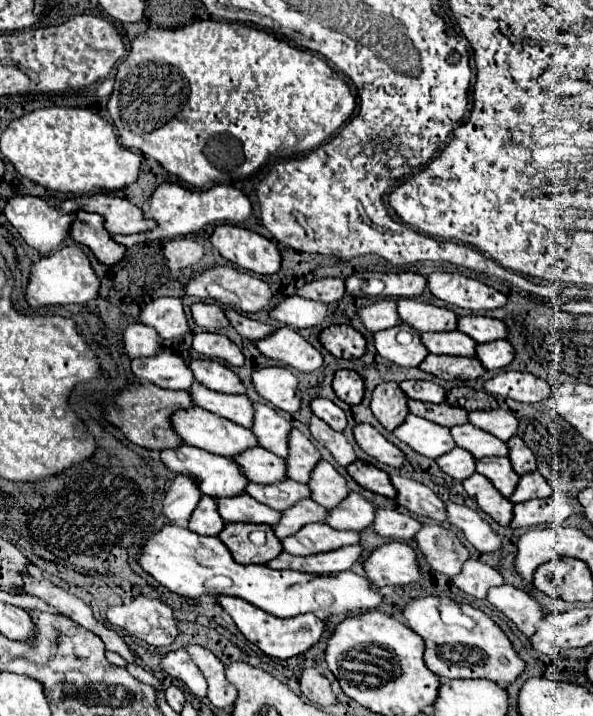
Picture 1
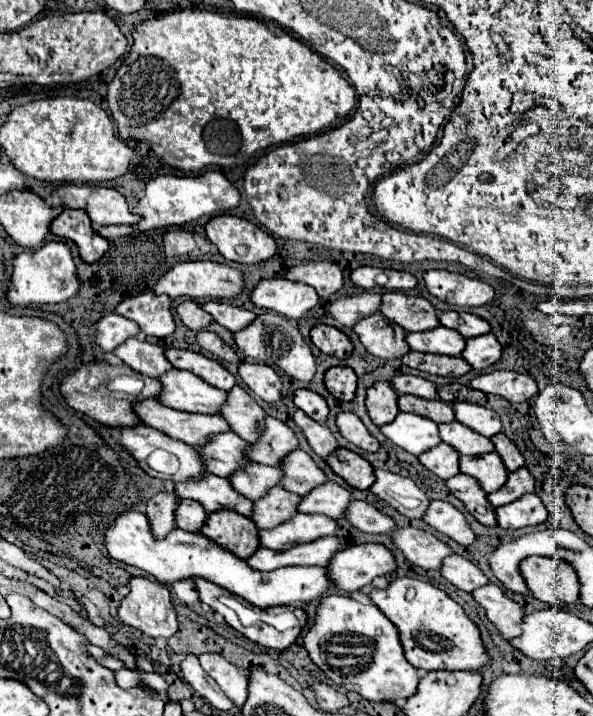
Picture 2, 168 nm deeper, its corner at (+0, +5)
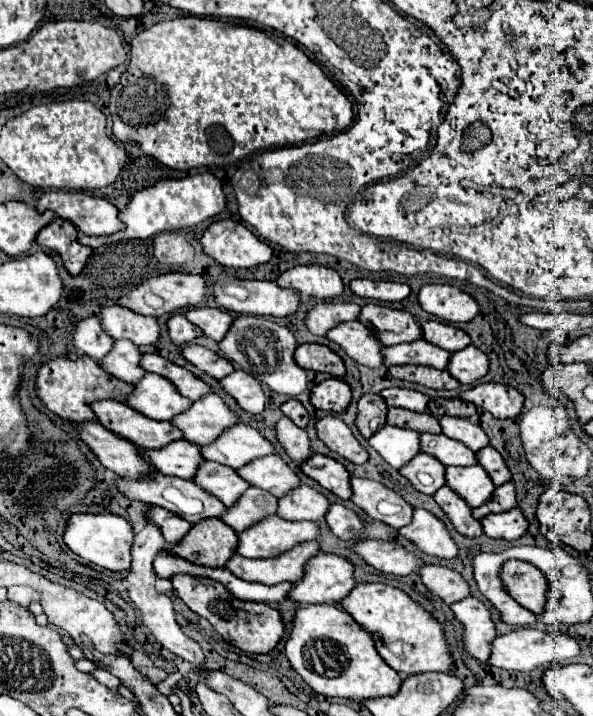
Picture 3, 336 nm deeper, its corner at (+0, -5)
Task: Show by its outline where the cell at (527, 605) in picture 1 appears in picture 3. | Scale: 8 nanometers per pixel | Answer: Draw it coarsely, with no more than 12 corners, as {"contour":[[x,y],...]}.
{"contour":[[475,597],[451,605],[463,649],[485,663],[495,639],[491,613]]}

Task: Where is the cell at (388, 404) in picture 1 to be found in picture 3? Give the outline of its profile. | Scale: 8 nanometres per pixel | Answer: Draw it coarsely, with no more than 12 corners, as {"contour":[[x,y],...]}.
{"contour":[[363,395],[355,425],[369,439],[385,425],[381,395]]}

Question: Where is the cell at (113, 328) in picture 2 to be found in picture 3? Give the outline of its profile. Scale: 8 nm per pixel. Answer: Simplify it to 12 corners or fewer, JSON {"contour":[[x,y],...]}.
{"contour":[[97,317],[75,325],[73,345],[101,361],[113,339],[101,331]]}

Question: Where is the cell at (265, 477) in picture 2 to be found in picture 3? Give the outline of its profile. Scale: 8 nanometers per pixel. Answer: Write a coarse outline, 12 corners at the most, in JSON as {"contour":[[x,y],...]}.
{"contour":[[209,461],[193,483],[227,507],[249,487],[231,467]]}

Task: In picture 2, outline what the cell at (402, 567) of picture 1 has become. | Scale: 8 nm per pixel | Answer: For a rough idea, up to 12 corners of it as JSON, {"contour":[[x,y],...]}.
{"contour":[[379,543],[347,547],[329,565],[337,589],[359,591],[391,575]]}

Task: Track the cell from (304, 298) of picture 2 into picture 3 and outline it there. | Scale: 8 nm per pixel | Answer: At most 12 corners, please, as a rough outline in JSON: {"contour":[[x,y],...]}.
{"contour":[[241,281],[245,301],[213,283],[217,305],[241,315],[287,317],[297,311],[295,291],[273,281]]}

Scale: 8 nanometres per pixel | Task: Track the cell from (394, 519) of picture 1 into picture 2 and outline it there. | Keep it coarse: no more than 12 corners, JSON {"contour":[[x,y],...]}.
{"contour":[[353,501],[345,515],[365,533],[393,533],[393,517],[365,501]]}

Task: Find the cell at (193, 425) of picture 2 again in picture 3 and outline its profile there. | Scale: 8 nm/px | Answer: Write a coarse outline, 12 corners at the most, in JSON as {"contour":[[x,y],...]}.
{"contour":[[121,401],[89,405],[97,421],[141,449],[181,439],[169,421]]}

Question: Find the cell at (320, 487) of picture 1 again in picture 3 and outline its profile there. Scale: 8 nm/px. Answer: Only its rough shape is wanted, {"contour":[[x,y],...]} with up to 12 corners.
{"contour":[[279,455],[237,469],[251,487],[275,497],[299,485]]}

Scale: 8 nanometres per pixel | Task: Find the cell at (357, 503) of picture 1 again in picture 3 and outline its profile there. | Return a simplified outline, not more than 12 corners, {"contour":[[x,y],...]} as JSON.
{"contour":[[301,485],[277,499],[287,521],[321,521],[329,501]]}

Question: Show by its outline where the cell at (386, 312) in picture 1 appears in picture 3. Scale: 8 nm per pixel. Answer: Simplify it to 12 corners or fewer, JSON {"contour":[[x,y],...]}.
{"contour":[[317,303],[305,315],[313,335],[355,321],[355,303]]}

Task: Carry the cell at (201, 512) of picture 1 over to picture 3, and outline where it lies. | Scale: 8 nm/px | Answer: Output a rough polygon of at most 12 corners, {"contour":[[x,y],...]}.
{"contour":[[149,507],[149,523],[175,545],[191,529],[179,515]]}

